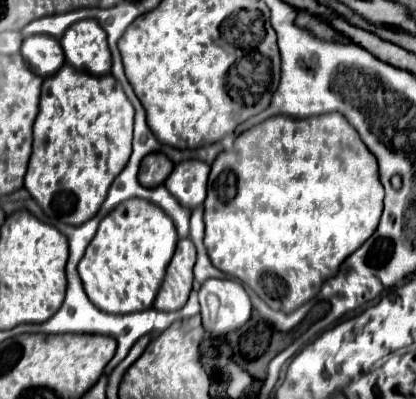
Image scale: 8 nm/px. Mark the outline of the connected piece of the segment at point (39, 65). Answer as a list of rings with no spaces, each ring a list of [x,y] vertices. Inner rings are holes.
[[[43,34],[25,38],[21,54],[23,60],[29,64],[29,68],[43,78],[55,74],[55,70],[59,70],[65,64],[65,54],[59,40]]]

